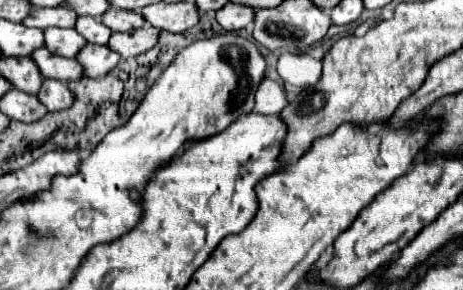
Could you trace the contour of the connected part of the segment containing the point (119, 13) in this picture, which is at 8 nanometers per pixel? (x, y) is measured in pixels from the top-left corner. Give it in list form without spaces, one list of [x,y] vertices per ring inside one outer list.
[[[109,8],[107,14],[103,14],[101,22],[105,26],[111,26],[113,32],[125,32],[125,30],[135,30],[145,24],[145,18],[141,12],[135,10],[119,10],[119,8]]]

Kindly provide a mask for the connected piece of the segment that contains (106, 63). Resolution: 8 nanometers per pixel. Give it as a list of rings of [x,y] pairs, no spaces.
[[[87,44],[79,54],[77,60],[85,68],[85,76],[89,78],[103,78],[111,68],[117,66],[121,60],[119,54],[109,50],[109,46],[99,46],[99,44]]]

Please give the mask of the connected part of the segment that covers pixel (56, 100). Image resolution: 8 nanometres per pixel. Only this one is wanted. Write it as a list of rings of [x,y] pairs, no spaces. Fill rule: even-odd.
[[[43,80],[43,90],[39,90],[37,98],[47,106],[47,110],[65,110],[71,108],[75,102],[75,94],[67,88],[67,84],[59,80]]]

